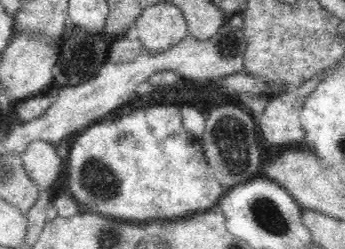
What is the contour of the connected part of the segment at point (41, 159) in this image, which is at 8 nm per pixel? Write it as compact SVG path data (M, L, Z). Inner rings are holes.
M35 140L21 157L26 173L41 191L59 184L57 178L64 170L65 161L57 154L55 145L44 140Z

